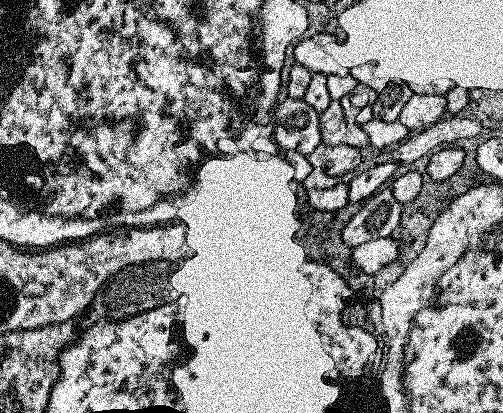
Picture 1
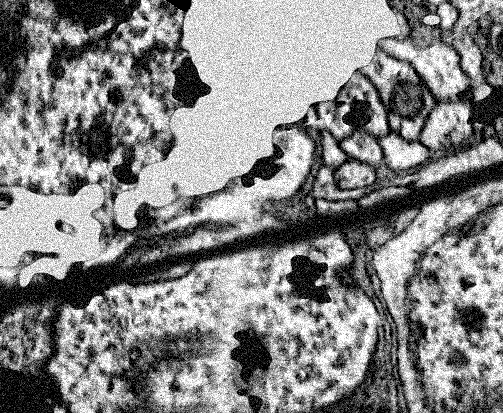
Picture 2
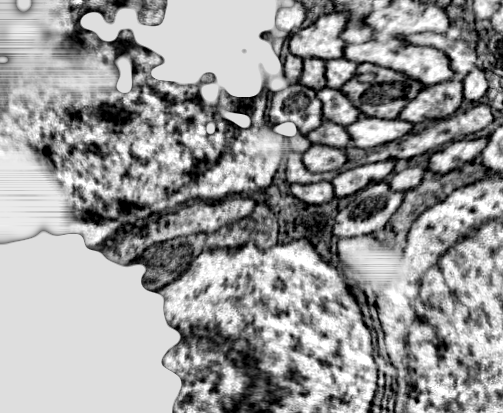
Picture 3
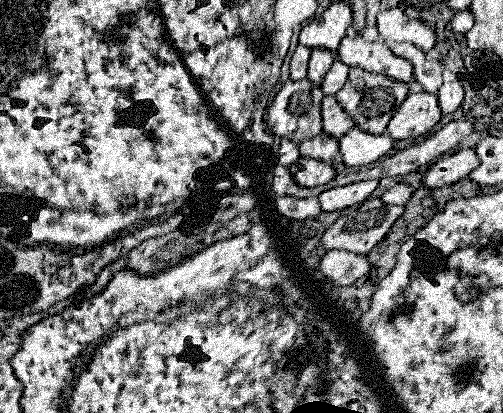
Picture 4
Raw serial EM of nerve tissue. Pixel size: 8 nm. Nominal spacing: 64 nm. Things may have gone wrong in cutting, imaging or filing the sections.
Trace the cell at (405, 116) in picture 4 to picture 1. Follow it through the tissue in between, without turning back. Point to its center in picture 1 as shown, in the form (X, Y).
(423, 110)

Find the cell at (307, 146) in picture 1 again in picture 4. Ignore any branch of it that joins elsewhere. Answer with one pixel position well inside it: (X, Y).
(296, 112)

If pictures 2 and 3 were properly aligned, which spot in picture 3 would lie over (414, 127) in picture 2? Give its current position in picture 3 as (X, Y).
(388, 114)

